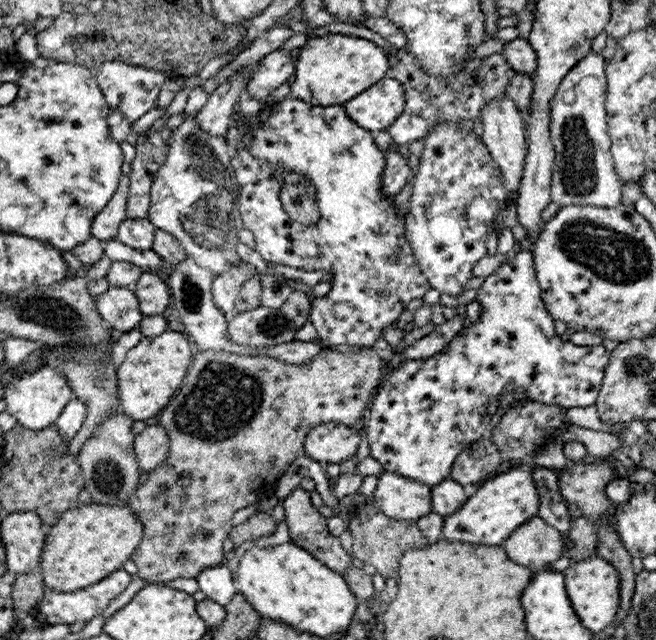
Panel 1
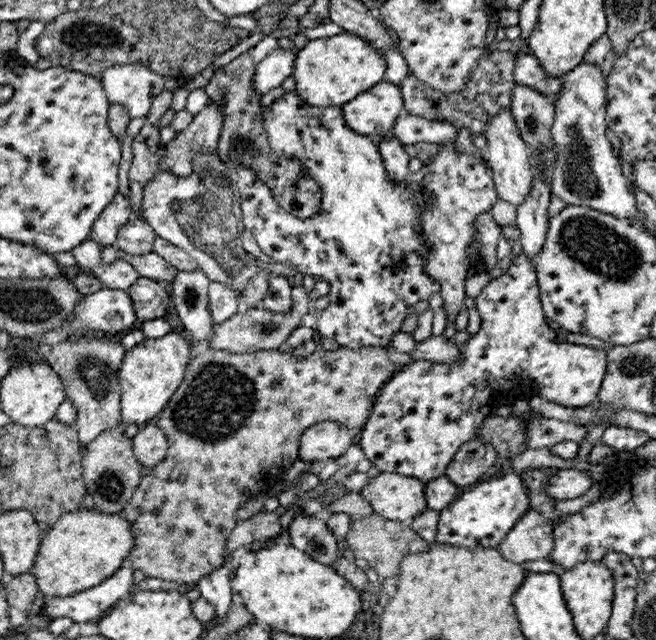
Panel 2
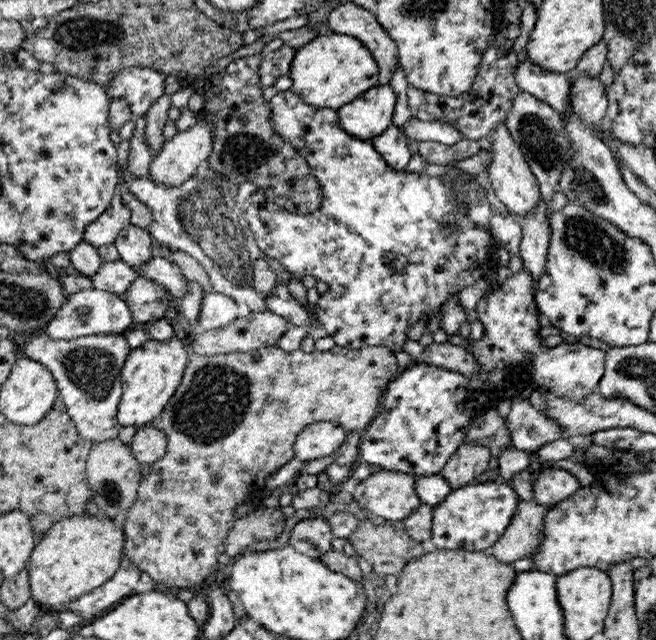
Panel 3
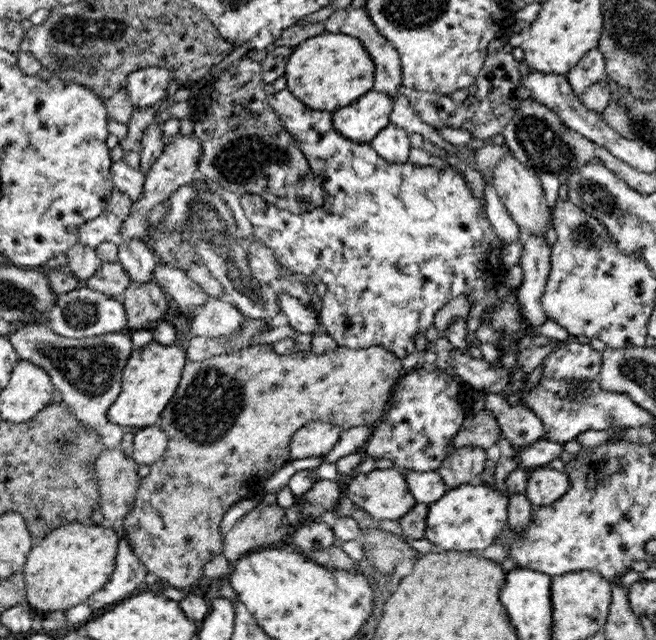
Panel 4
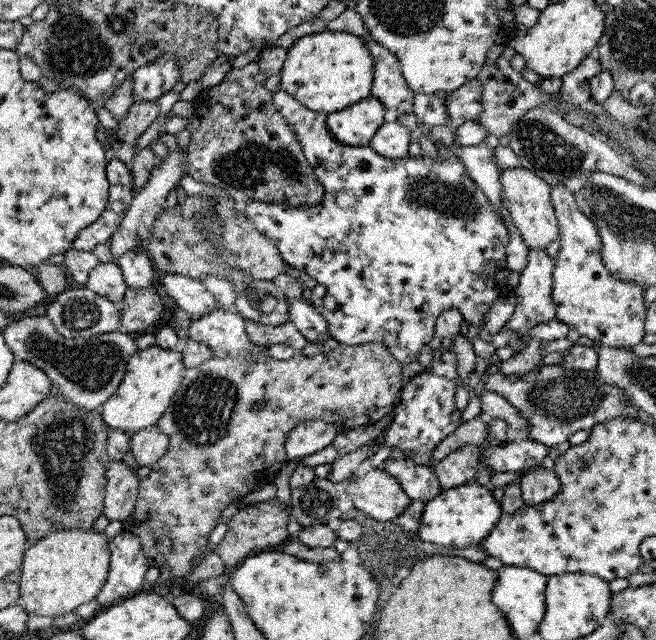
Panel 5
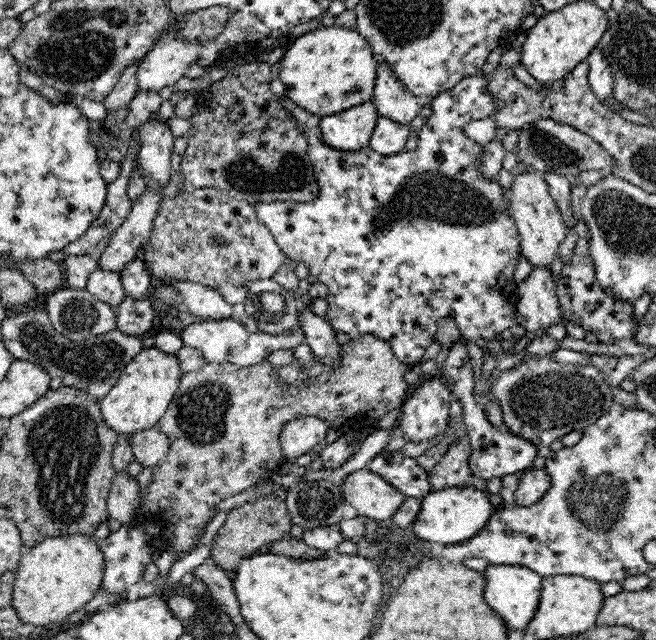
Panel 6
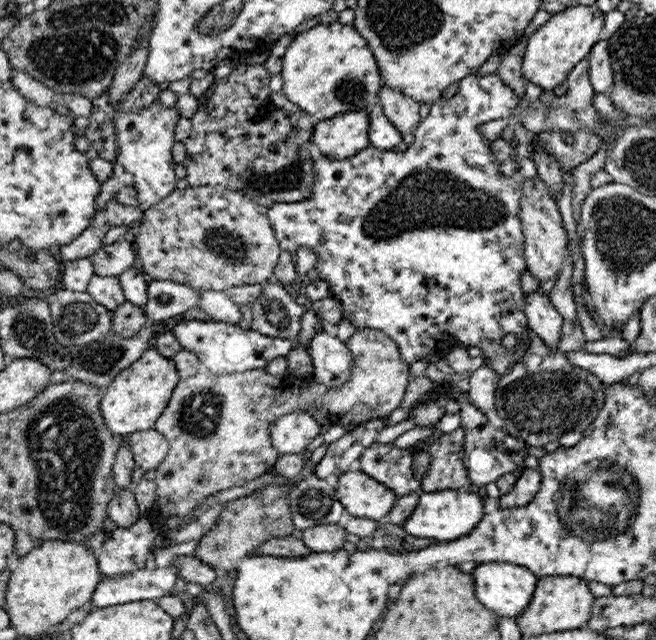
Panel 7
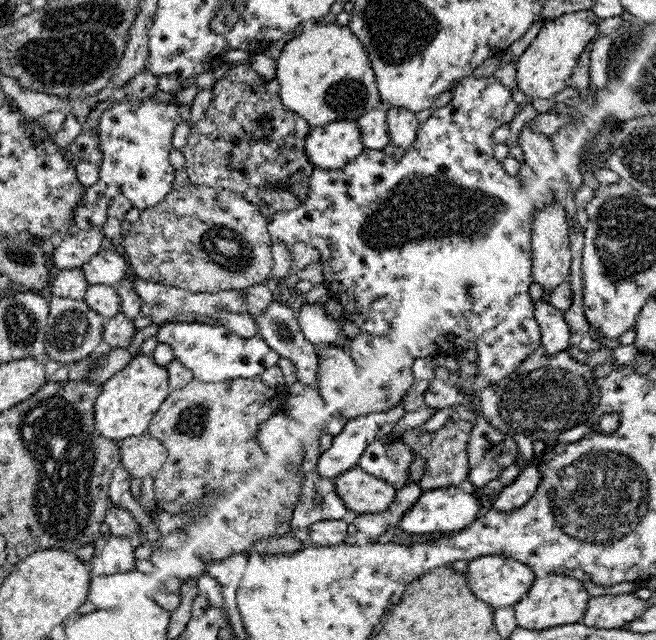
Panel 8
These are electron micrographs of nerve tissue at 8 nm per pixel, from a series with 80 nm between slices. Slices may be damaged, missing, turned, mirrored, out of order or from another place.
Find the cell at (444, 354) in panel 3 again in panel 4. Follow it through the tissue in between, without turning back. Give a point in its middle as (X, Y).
(479, 374)

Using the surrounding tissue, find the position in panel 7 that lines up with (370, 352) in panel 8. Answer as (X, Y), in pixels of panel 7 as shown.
(372, 347)

